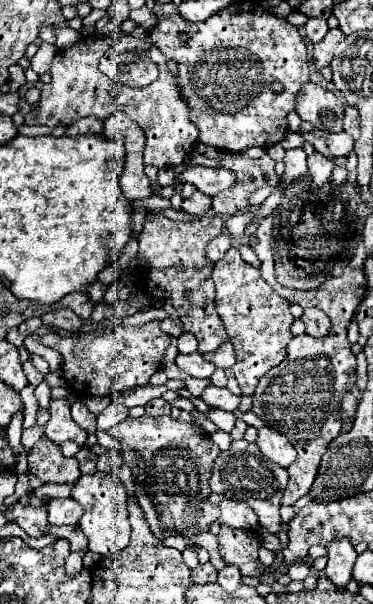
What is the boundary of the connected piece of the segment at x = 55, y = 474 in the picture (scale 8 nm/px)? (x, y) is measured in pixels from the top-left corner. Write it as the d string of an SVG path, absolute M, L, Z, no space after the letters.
M41 437L27 457L29 473L43 483L75 483L81 477L75 457L63 457L59 447L47 437Z

